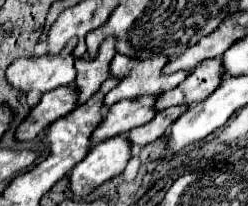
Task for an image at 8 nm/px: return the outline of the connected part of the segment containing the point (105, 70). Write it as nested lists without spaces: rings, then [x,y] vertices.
[[[107,38],[101,44],[95,60],[77,60],[77,64],[75,64],[75,68],[77,68],[75,86],[79,90],[79,104],[87,102],[101,88],[101,84],[109,78],[111,58],[115,54],[117,54],[115,38]]]

